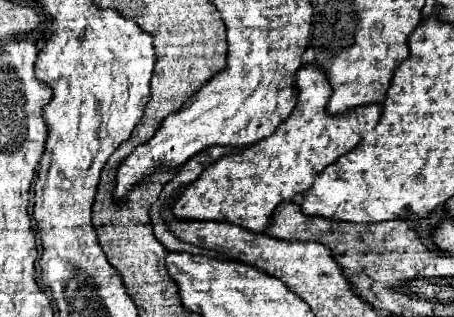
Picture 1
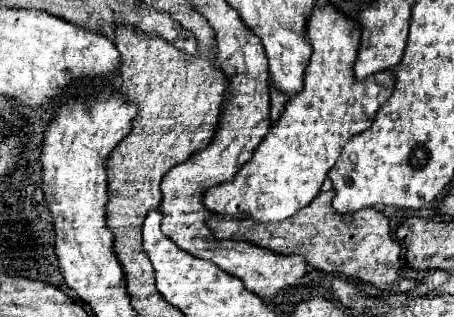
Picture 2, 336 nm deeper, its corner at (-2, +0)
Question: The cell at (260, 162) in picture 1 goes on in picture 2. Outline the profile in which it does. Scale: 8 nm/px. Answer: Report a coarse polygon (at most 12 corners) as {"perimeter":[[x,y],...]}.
{"perimeter":[[314,8],[312,58],[222,216],[280,222],[372,126],[392,70],[354,80],[360,26]]}

